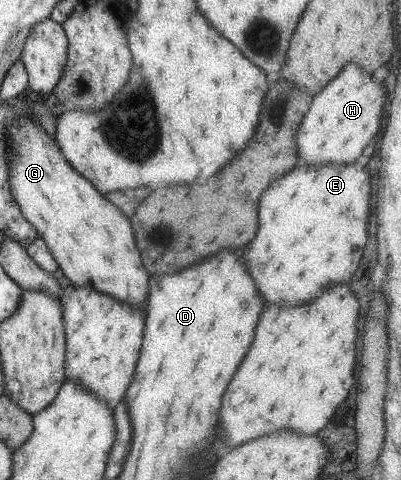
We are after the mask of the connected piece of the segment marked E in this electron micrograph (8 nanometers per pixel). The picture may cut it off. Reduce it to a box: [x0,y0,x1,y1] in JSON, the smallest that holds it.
[242,162,370,305]

